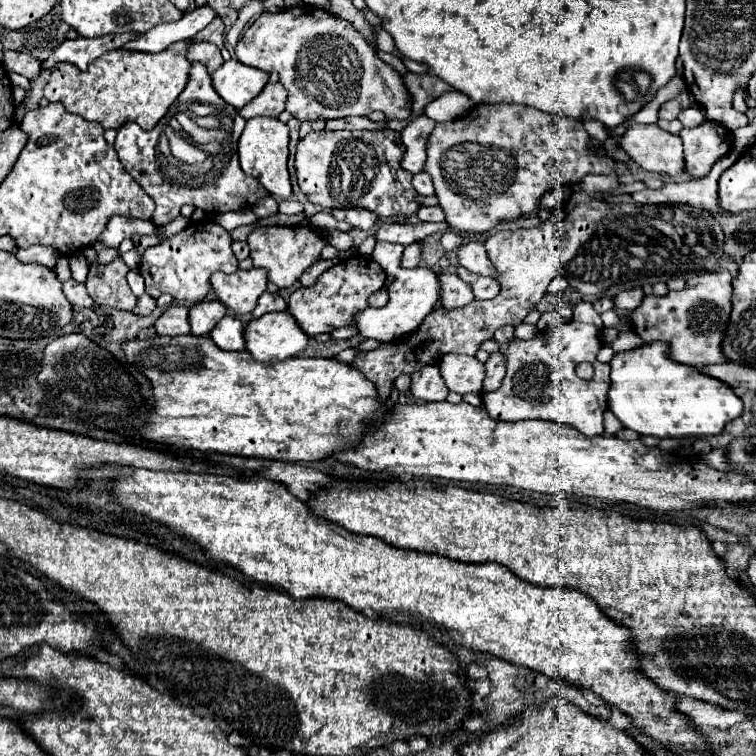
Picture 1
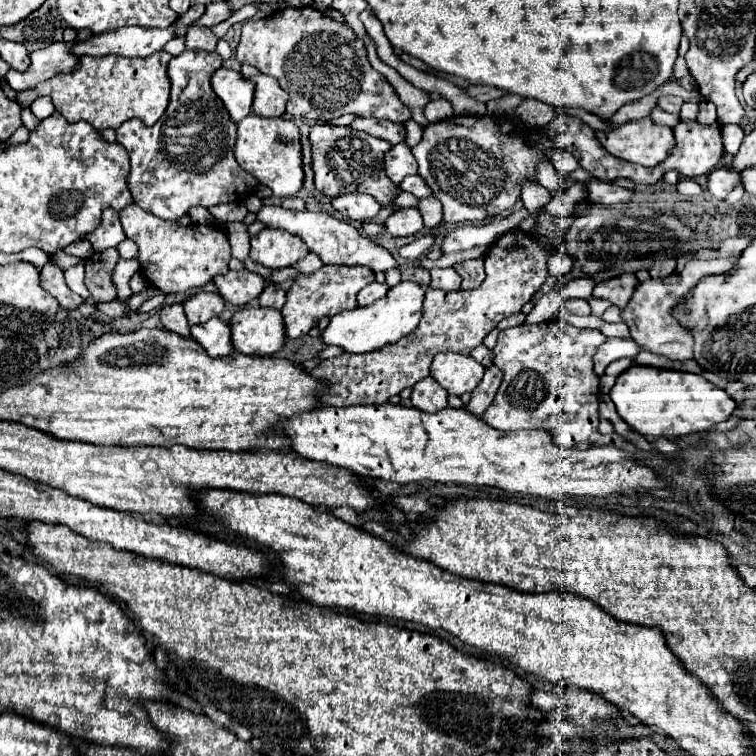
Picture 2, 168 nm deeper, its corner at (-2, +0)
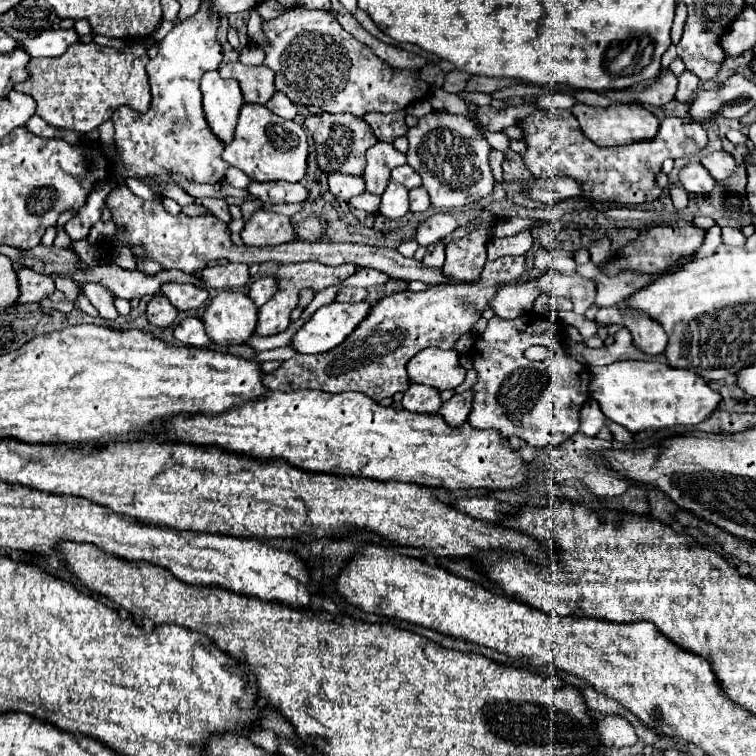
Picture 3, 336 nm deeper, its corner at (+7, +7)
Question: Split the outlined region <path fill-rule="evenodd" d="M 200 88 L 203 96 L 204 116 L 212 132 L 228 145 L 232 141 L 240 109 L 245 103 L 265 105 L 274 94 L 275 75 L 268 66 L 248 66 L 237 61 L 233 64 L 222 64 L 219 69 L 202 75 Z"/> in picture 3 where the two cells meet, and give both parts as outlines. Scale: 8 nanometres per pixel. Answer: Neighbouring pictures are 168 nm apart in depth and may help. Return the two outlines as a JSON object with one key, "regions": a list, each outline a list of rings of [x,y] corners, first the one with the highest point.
{"regions":[[[[237,61],[220,65],[218,72],[221,78],[233,79],[240,84],[245,103],[265,105],[277,92],[275,75],[268,66],[248,66]]],[[[217,69],[202,75],[200,88],[204,116],[212,132],[228,145],[232,141],[240,109],[245,104],[240,84],[233,79],[221,78]]]]}

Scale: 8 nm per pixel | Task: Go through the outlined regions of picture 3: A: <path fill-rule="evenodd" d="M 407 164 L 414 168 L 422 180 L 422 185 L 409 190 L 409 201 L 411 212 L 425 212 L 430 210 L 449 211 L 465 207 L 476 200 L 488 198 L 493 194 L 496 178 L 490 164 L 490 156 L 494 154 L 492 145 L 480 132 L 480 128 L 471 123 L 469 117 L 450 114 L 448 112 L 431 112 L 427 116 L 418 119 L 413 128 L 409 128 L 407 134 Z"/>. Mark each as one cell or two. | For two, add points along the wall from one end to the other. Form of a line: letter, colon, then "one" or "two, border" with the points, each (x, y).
A: two, border (421, 186), (428, 194), (432, 209)

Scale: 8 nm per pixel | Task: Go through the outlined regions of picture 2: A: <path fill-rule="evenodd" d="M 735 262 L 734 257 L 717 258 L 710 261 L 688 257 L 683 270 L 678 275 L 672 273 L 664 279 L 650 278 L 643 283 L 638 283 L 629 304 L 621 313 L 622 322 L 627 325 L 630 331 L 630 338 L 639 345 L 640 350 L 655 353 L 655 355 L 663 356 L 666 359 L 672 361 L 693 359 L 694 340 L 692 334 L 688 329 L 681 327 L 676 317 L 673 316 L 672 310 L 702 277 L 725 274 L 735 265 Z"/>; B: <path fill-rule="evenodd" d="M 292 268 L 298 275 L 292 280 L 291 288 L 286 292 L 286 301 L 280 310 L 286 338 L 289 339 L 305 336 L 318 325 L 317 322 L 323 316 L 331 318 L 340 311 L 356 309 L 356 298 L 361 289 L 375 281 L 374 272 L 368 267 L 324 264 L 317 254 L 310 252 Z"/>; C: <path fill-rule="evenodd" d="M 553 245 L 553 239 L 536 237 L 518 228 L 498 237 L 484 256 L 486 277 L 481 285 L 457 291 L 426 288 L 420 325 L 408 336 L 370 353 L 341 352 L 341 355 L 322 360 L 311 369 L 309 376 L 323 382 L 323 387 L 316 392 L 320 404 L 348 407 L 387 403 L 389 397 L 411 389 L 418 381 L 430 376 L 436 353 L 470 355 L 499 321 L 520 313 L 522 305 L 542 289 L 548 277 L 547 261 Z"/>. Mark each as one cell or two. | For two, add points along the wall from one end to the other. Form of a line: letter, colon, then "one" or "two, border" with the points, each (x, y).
A: one
B: two, border (323, 263), (312, 273), (306, 275), (304, 273), (298, 274)
C: one

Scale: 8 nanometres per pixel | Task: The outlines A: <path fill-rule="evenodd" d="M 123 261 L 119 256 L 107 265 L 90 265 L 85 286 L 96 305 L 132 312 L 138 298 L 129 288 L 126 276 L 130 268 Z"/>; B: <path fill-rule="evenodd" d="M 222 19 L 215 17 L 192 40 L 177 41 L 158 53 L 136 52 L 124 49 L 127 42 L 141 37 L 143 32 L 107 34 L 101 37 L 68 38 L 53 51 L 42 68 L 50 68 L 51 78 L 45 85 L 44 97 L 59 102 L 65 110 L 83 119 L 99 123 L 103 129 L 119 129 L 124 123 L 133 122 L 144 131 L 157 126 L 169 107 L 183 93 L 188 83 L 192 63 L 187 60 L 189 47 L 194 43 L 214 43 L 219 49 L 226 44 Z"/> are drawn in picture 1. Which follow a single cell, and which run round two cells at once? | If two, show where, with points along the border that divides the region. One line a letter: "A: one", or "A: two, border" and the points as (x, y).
A: one
B: two, border (123, 48), (114, 48), (101, 54), (84, 70), (70, 62), (59, 62), (50, 68)

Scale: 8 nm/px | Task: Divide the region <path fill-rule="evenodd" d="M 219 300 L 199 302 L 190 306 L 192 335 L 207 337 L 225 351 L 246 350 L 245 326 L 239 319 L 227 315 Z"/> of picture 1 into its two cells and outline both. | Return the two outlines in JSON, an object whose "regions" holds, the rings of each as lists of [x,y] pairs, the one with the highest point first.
{"regions":[[[[219,300],[199,302],[190,306],[192,335],[207,337],[217,323],[226,317],[227,308]]],[[[226,314],[212,329],[209,338],[225,351],[246,350],[245,326],[239,319]]]]}

